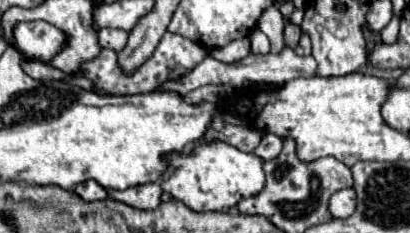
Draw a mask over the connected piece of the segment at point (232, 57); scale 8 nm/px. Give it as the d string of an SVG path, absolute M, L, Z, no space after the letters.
M243 37L243 39L239 39L239 41L235 41L235 43L229 43L227 47L213 49L211 55L213 55L215 59L223 61L223 63L235 63L235 61L247 57L249 51L251 51L251 41L249 41L249 37Z

